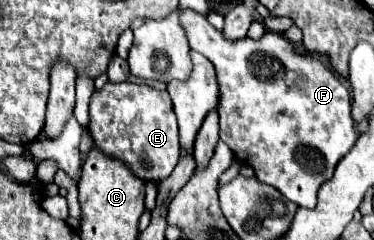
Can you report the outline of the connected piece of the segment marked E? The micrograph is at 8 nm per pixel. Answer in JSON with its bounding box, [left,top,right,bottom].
[88,83,178,181]

